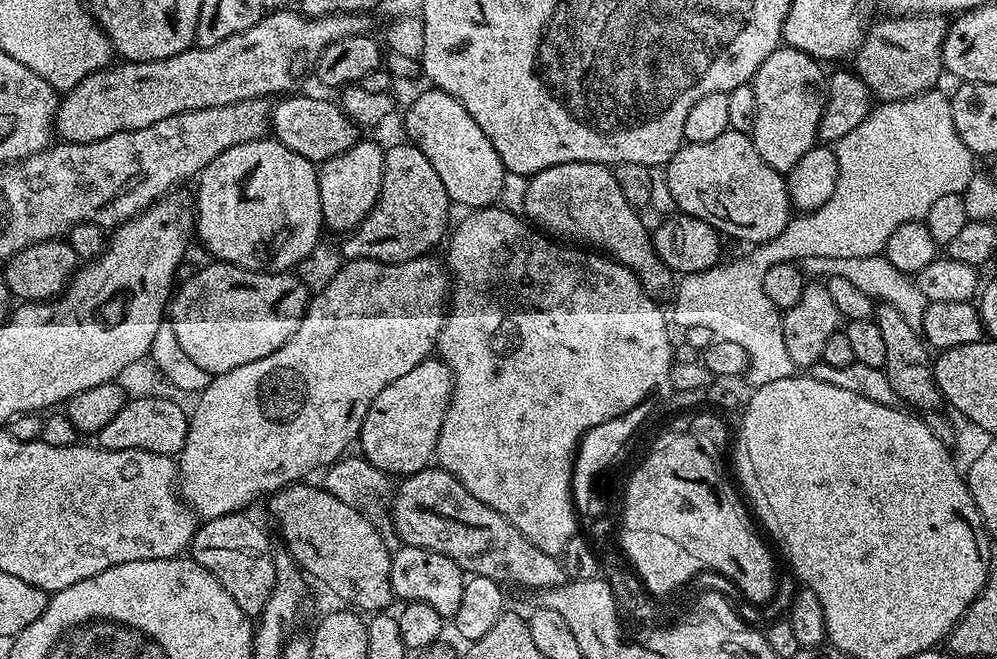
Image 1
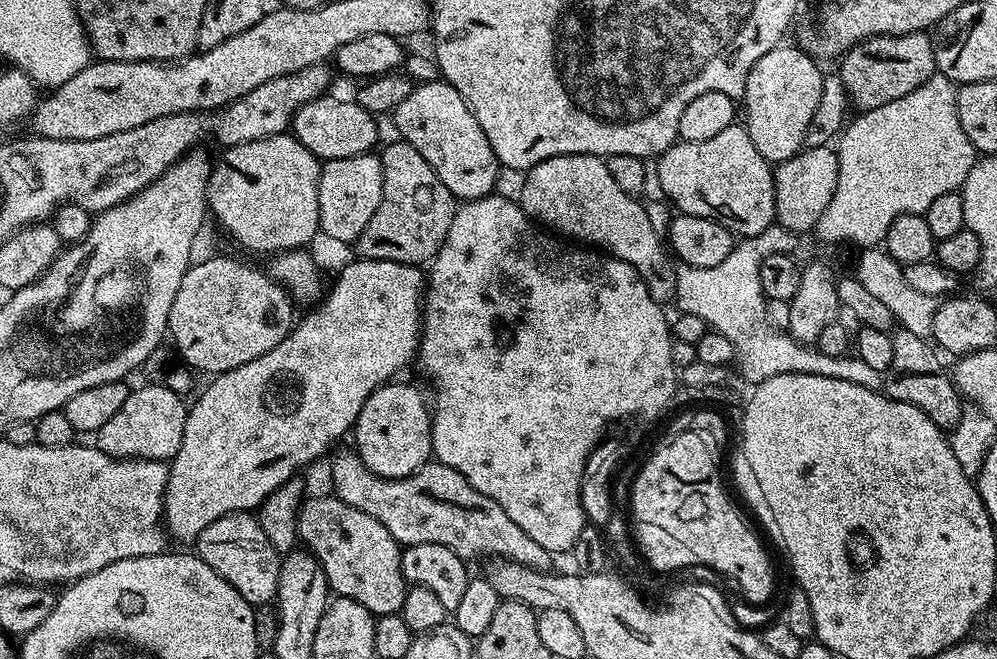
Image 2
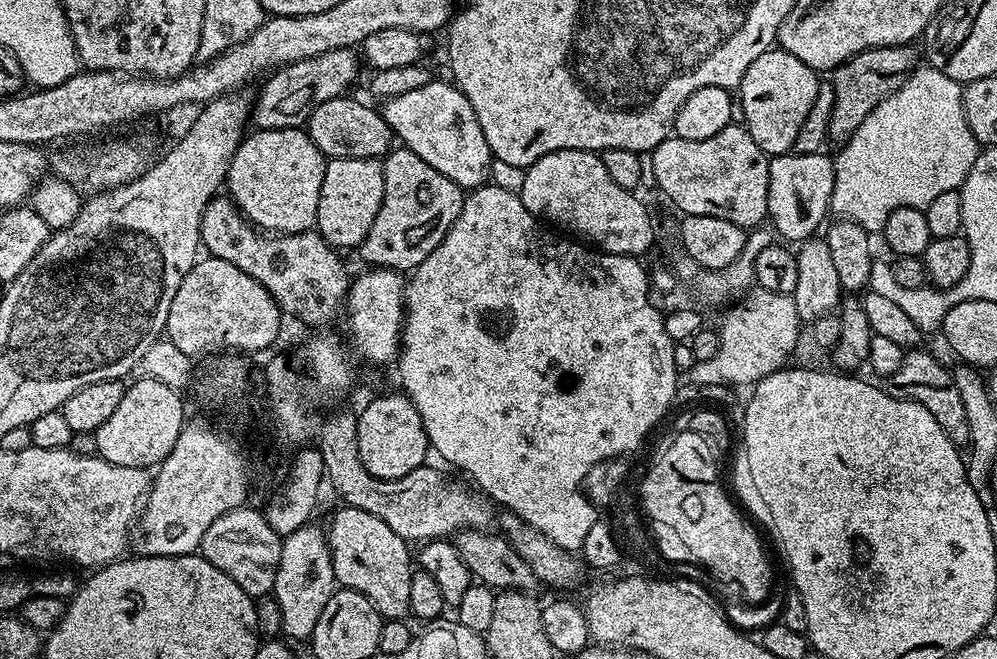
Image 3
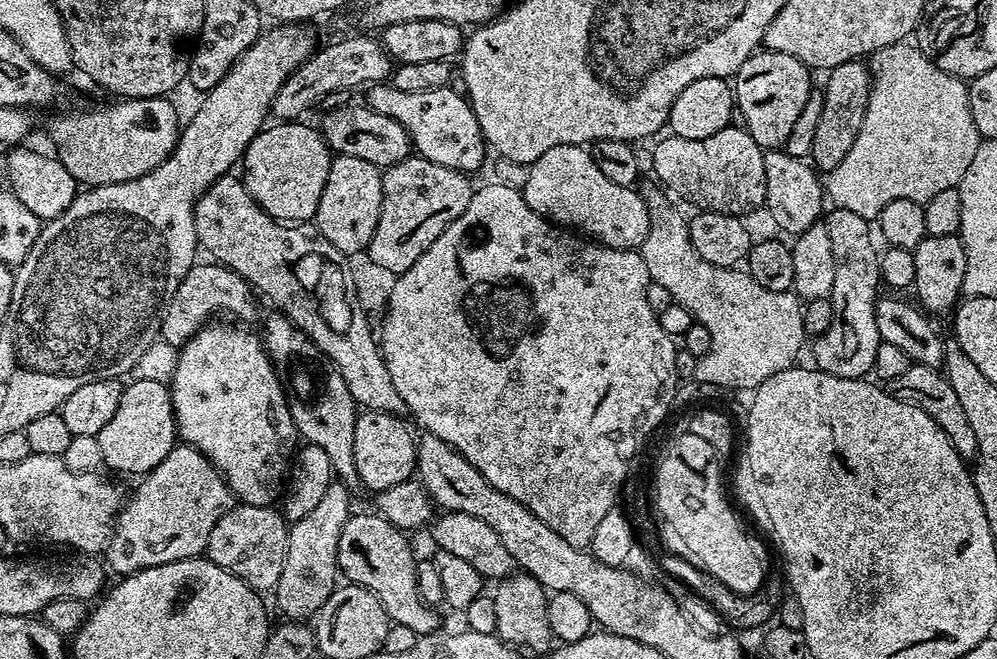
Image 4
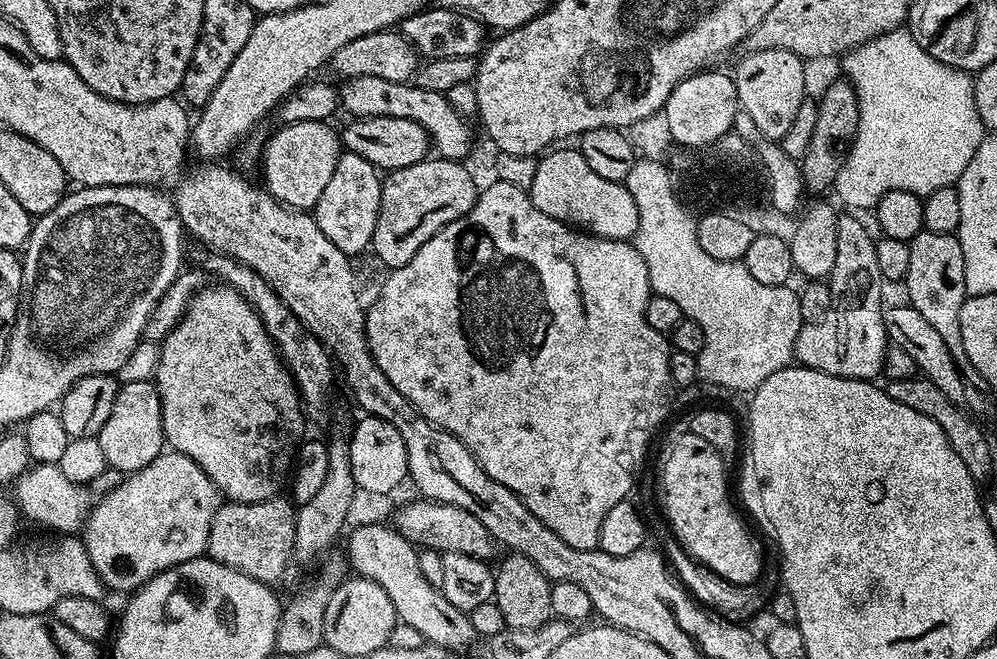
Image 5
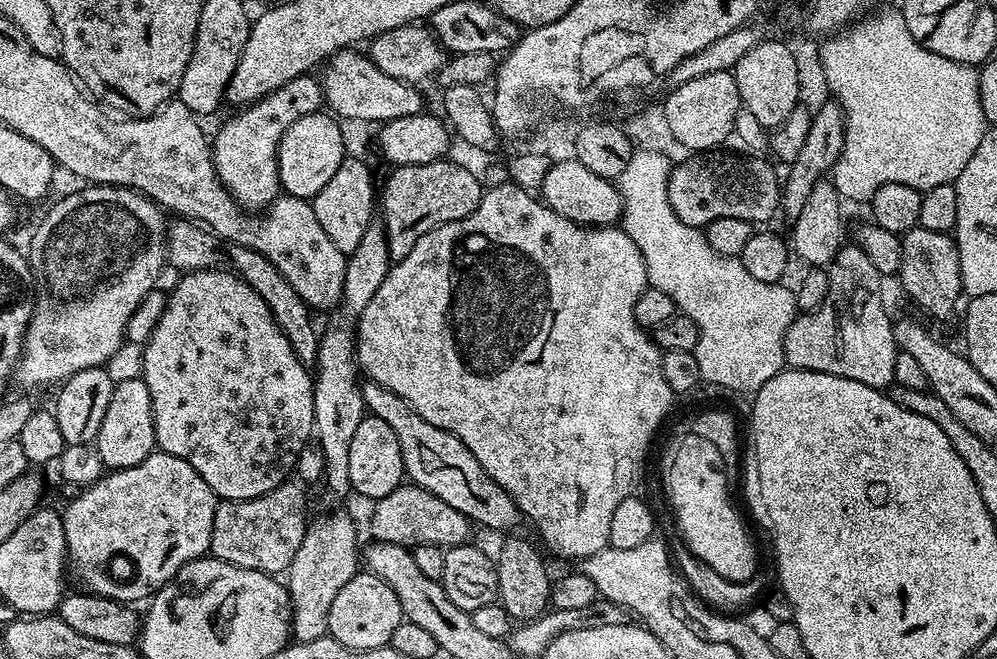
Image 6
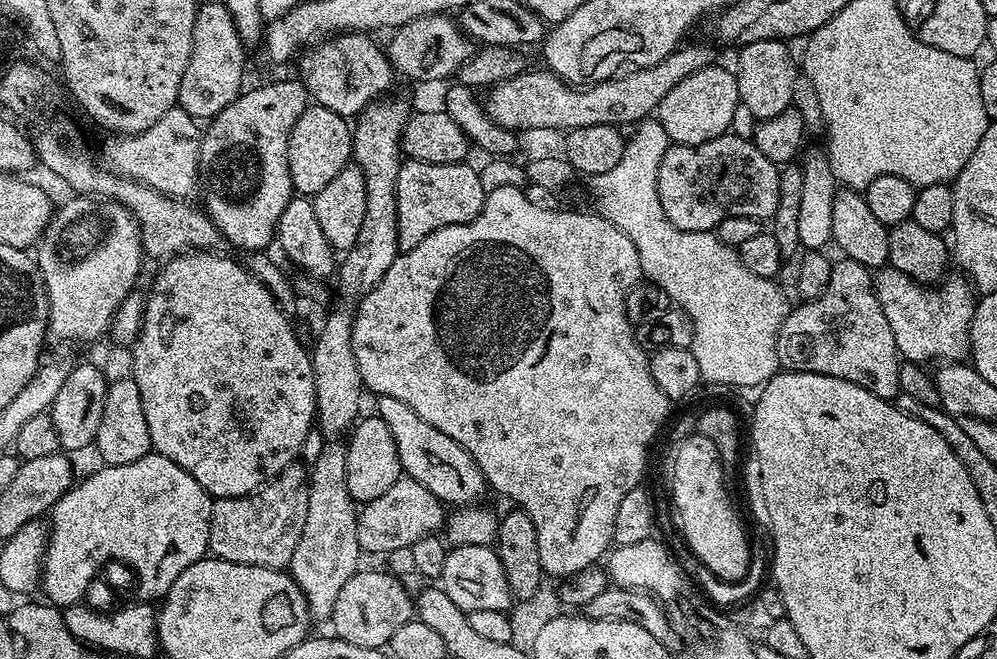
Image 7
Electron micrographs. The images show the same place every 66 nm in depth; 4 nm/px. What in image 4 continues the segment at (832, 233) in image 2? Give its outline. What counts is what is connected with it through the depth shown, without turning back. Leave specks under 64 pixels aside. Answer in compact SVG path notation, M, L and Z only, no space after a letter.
M911 43L891 44L872 53L870 71L872 73L872 93L868 99L866 118L850 154L833 172L826 176L826 196L835 207L852 210L869 222L880 215L882 206L894 202L894 198L910 198L910 202L925 204L941 190L957 187L966 174L974 154L978 154L981 137L970 118L970 98L968 84L958 76L946 74L934 66L931 55L911 48Z

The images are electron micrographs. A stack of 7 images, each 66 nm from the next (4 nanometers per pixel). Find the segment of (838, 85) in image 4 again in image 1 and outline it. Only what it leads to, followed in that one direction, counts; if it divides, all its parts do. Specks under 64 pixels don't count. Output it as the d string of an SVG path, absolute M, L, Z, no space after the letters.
M902 16L883 18L871 25L854 53L854 71L866 82L877 101L909 100L937 87L945 75L942 46L948 36L949 21L944 16Z

